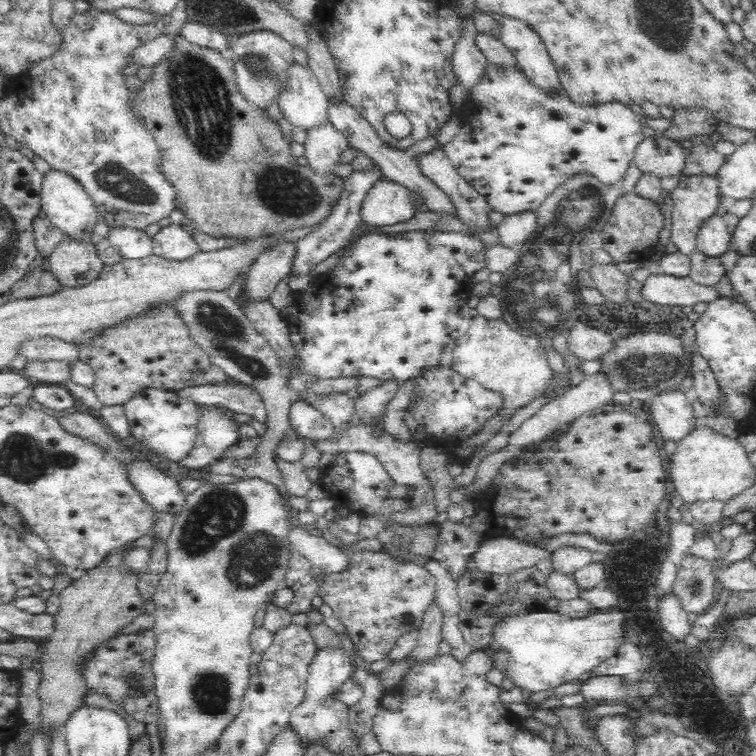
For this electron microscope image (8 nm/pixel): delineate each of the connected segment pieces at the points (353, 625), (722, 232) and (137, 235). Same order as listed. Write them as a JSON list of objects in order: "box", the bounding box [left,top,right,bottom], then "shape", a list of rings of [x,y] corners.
[{"box":[318,551,436,663],"shape":[[[355,551],[350,555],[350,568],[340,574],[327,574],[319,586],[318,595],[334,611],[346,627],[353,647],[368,663],[387,657],[399,637],[416,632],[423,624],[423,616],[435,603],[436,582],[434,576],[424,566],[412,562],[398,561],[388,553],[380,551]]]},{"box":[695,215,733,258],"shape":[[[713,215],[700,226],[695,248],[712,258],[722,256],[732,246],[730,242],[733,240],[733,236],[727,229],[728,226],[723,218],[720,215]]]},{"box":[106,227,153,259],"shape":[[[110,227],[110,232],[106,239],[126,259],[141,259],[145,256],[150,256],[153,252],[152,237],[148,236],[143,230],[130,227]]]}]

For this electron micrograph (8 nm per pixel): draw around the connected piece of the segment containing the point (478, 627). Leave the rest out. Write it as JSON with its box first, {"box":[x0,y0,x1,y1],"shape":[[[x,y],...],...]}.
{"box":[458,567,554,649],"shape":[[[536,567],[524,568],[513,574],[486,574],[472,570],[458,578],[461,601],[460,631],[464,641],[474,649],[482,649],[491,642],[496,618],[506,613],[530,613],[545,609],[547,600],[554,598],[546,585],[547,576]]]}

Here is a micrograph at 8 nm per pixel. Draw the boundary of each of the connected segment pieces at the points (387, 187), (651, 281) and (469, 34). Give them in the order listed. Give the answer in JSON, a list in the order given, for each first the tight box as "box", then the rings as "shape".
[{"box":[362,179,418,227],"shape":[[[380,179],[362,201],[362,221],[377,227],[402,224],[418,214],[416,199],[406,185]]]},{"box":[640,274,719,306],"shape":[[[650,274],[640,289],[643,305],[652,303],[662,306],[693,306],[698,302],[712,302],[719,297],[711,286],[694,282],[688,276],[675,277],[671,274]]]},{"box":[451,18,491,88],"shape":[[[466,18],[462,38],[455,48],[451,62],[460,83],[469,88],[476,86],[484,76],[483,72],[491,66],[483,50],[476,46],[477,33],[472,19]]]}]

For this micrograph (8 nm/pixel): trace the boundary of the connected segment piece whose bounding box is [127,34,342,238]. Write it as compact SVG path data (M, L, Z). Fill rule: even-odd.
M172 35L172 50L168 52L168 56L164 60L160 60L154 66L154 74L150 76L150 80L144 81L142 88L138 92L131 92L127 101L129 111L133 113L133 118L139 124L139 128L144 128L156 142L159 149L158 169L168 183L172 184L176 191L174 204L179 212L185 217L185 222L191 223L195 229L200 230L214 238L220 236L235 236L236 238L252 238L252 236L262 236L262 234L285 233L288 230L294 231L309 226L316 226L326 219L326 216L332 211L332 206L338 198L338 194L342 192L342 179L336 177L334 173L318 173L314 172L309 166L300 166L297 158L292 155L290 143L282 135L281 128L274 120L270 120L266 110L252 105L250 100L242 96L238 89L235 68L230 56L223 54L213 48L198 46L186 40L182 35ZM198 128L198 140L190 140L190 132L196 132Z

